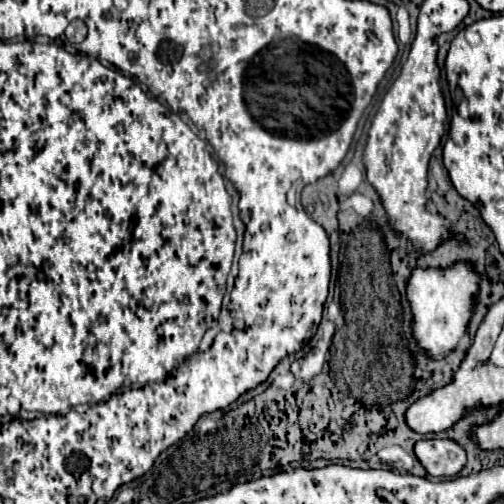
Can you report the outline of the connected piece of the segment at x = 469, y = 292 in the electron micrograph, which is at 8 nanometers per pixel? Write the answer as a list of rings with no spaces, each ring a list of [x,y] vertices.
[[[455,261],[447,269],[411,269],[411,275],[407,279],[407,301],[413,313],[411,329],[417,345],[429,359],[445,359],[457,347],[459,339],[467,333],[477,305],[481,279],[481,273],[477,273],[465,261]]]

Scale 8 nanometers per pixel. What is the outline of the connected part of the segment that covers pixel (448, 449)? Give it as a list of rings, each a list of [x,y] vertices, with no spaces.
[[[421,439],[415,443],[415,455],[433,477],[453,477],[465,465],[465,451],[451,439]]]

